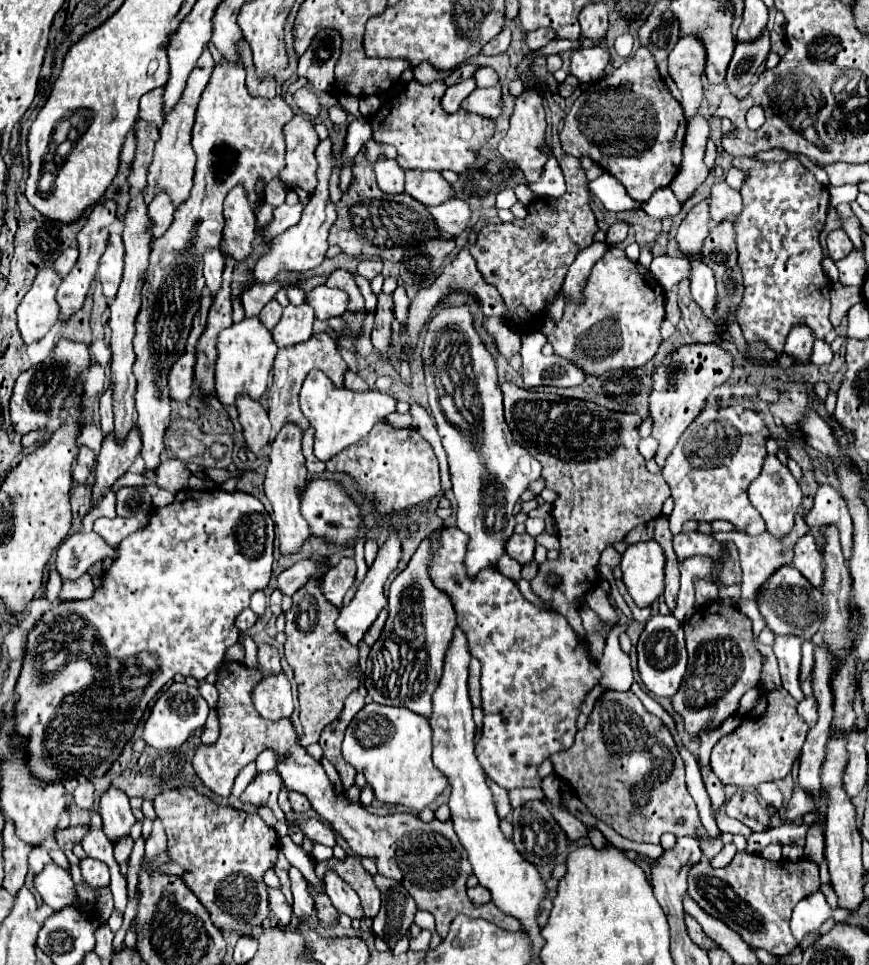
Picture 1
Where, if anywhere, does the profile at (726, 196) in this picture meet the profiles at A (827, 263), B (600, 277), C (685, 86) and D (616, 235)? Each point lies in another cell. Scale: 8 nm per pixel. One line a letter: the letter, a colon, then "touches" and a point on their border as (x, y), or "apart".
A: apart
B: apart
C: apart
D: apart

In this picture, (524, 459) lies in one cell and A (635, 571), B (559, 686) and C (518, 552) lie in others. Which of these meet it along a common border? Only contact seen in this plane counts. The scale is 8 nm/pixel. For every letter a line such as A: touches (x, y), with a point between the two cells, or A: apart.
A: apart
B: touches (466, 553)
C: touches (506, 541)

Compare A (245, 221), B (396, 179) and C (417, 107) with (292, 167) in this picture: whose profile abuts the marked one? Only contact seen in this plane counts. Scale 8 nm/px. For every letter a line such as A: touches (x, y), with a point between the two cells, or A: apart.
A: apart
B: apart
C: apart

